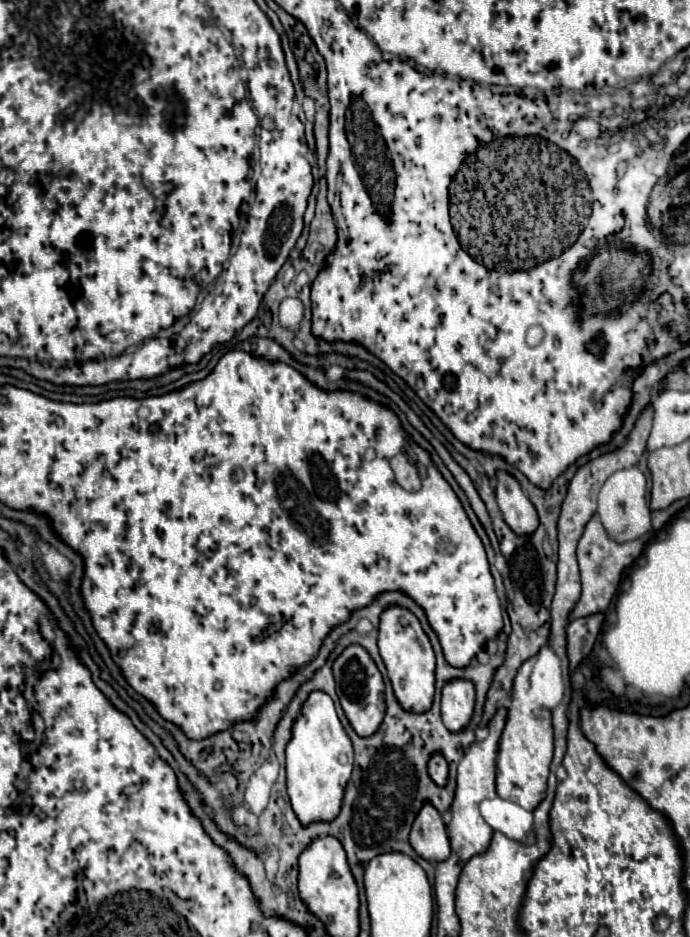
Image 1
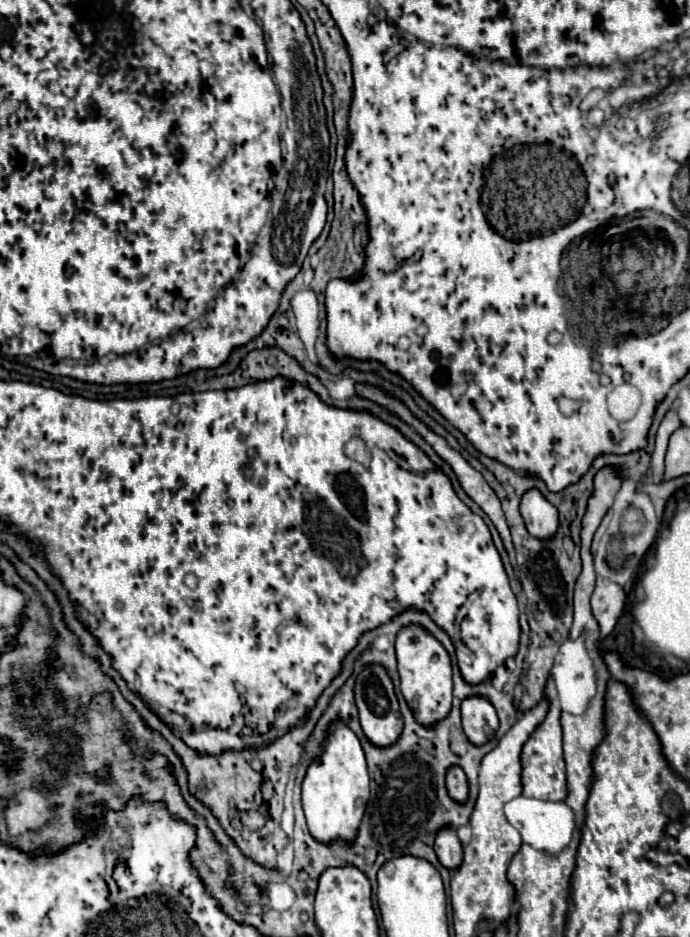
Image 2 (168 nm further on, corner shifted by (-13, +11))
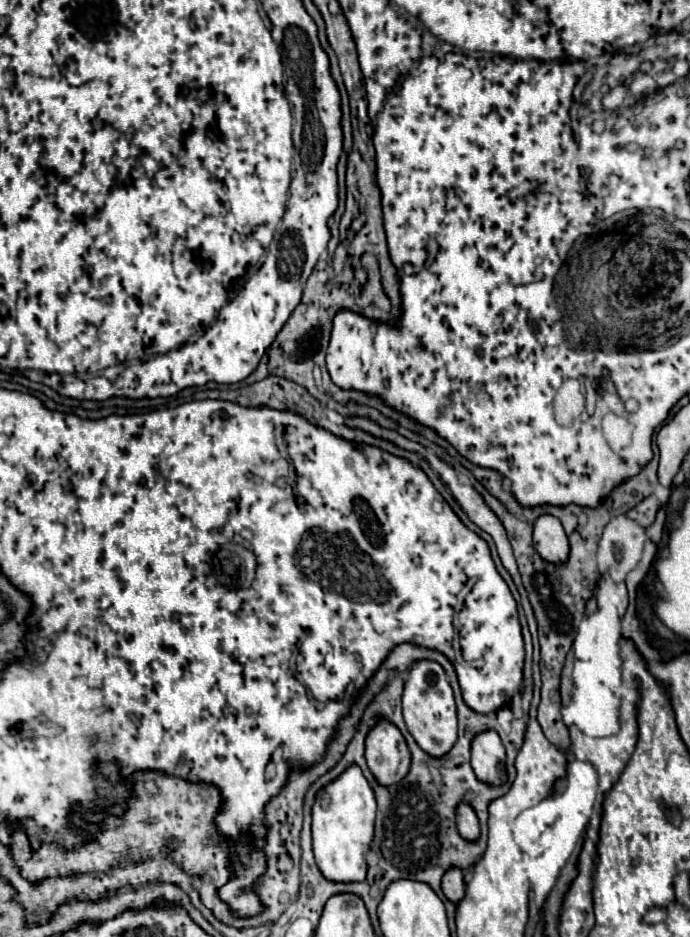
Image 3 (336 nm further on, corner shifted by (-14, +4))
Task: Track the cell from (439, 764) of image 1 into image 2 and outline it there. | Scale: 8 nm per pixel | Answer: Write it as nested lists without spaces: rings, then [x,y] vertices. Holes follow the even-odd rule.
[[[451,766],[447,770],[447,790],[453,800],[457,802],[467,800],[467,776],[459,766]]]

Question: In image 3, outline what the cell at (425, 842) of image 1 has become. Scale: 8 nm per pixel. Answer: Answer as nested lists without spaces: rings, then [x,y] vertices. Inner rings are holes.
[[[450,869],[444,877],[442,877],[442,891],[446,895],[448,901],[452,903],[460,903],[460,899],[464,899],[464,875],[460,869]]]

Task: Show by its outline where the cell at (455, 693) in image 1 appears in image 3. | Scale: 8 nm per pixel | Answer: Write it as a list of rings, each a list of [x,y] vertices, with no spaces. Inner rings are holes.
[[[484,731],[472,741],[472,769],[482,783],[504,783],[504,747],[496,731]]]

